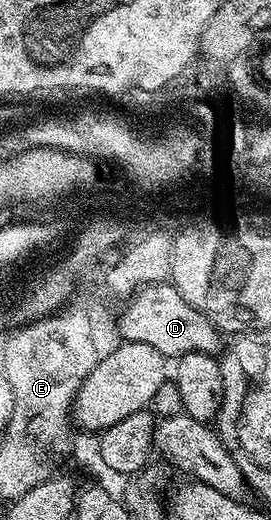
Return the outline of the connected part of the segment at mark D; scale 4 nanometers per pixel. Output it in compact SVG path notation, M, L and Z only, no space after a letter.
M171 282L149 283L135 292L128 302L123 304L120 320L114 323L121 340L150 345L165 357L179 357L195 351L210 355L221 350L220 330L205 315L198 313L198 309L191 307Z

